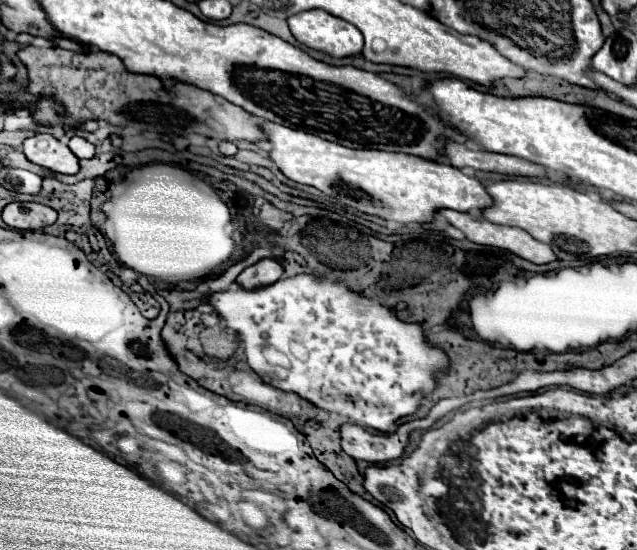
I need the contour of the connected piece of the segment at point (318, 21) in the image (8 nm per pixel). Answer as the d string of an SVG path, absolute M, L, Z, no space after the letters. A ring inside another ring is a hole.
M307 10L287 18L287 22L301 44L333 58L355 56L363 50L363 34L353 24L323 10Z

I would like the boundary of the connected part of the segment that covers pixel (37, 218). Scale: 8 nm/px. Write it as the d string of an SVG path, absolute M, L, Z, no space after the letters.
M13 202L3 210L3 222L15 230L37 230L53 224L57 212L37 202Z

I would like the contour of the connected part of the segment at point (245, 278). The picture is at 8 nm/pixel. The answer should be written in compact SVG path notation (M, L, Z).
M259 260L257 264L249 266L239 278L237 282L243 286L243 288L259 288L259 286L269 286L273 282L277 282L279 278L283 276L283 268L279 262L275 260Z

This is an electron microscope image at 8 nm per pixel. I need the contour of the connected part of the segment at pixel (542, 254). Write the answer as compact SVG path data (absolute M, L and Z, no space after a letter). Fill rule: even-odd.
M441 210L439 214L443 218L447 218L455 228L459 228L475 244L507 250L533 264L549 264L549 262L557 260L557 254L549 248L549 244L541 244L539 240L535 240L521 228L497 226L497 224L485 220L477 212Z

